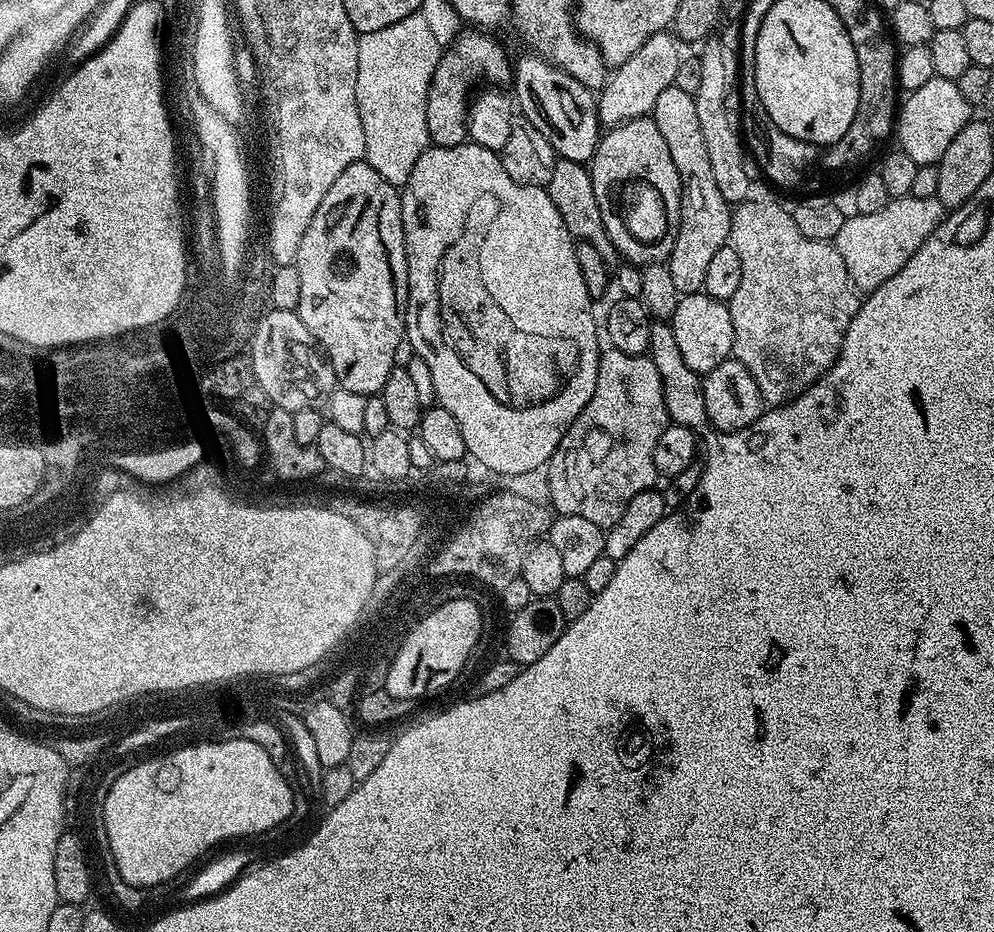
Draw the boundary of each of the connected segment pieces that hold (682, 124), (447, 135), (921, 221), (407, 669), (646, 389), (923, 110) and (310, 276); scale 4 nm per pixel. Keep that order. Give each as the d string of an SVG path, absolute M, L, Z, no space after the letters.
M675 86L662 90L658 94L658 102L654 102L650 119L658 126L658 134L666 142L670 149L670 158L674 158L674 166L678 166L680 175L680 225L678 226L678 238L674 238L674 250L666 261L674 286L682 294L701 291L706 282L706 270L713 255L722 246L729 243L728 235L732 229L733 205L722 198L722 190L718 190L718 182L714 179L714 170L710 166L710 153L706 151L706 142L702 139L702 125L698 122L698 106L695 96L686 94L686 90L678 90Z
M464 30L441 51L426 98L426 130L435 147L458 146L469 139L468 110L475 84L504 86L500 84L513 79L513 61L508 61L507 50L492 36L484 30Z
M897 196L889 199L878 214L852 214L847 217L838 230L835 246L838 254L842 254L842 262L846 262L846 270L850 270L850 278L861 293L873 292L886 278L894 278L912 255L930 238L930 234L944 219L946 209L935 196L930 198L914 198L913 196Z
M460 596L457 600L448 600L445 604L442 602L436 604L436 609L434 610L433 616L427 616L424 619L424 624L418 625L416 627L416 632L410 633L410 639L402 644L402 651L398 658L394 658L394 666L392 668L392 692L395 695L406 695L406 696L416 696L420 694L423 698L430 697L429 695L431 692L440 692L443 690L444 687L447 686L448 683L451 682L452 679L455 678L456 675L459 674L460 671L464 668L464 663L467 662L468 659L472 656L472 651L476 648L476 643L480 640L480 635L484 632L484 616L480 613L480 608L478 605L475 604L472 600L467 600L466 597Z
M608 346L600 353L598 378L594 382L594 394L590 402L574 418L570 430L548 459L546 469L549 478L549 496L551 507L561 516L577 516L594 522L594 526L607 530L622 518L626 506L642 490L656 488L658 473L654 466L654 446L662 438L662 430L670 423L667 404L664 401L663 382L658 368L648 354L635 356L622 354L622 350Z
M936 76L926 86L907 93L898 108L898 119L894 129L900 135L899 151L910 154L916 164L939 164L942 154L946 154L946 146L954 142L958 130L973 119L973 105L962 98L962 90L958 90L955 80L947 80Z
M366 162L351 164L338 174L334 186L326 190L326 198L318 205L318 210L314 210L314 218L310 218L310 226L306 226L306 234L302 234L302 242L298 246L298 254L294 261L294 267L302 278L302 294L298 298L298 311L302 322L306 322L306 330L314 334L317 344L320 345L328 362L331 364L336 383L346 390L354 390L354 394L363 396L374 396L380 393L382 386L386 386L386 378L390 378L390 370L396 367L394 362L394 350L397 349L398 342L406 336L406 325L404 323L404 309L408 306L408 263L406 262L406 246L404 245L404 227L402 226L402 210L400 209L401 193L397 185L386 182L374 166Z

